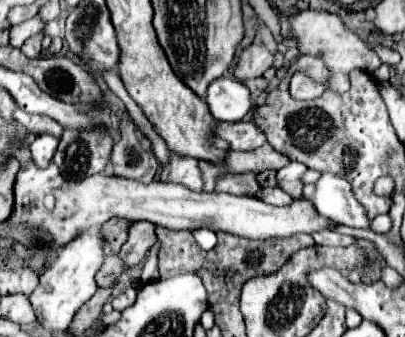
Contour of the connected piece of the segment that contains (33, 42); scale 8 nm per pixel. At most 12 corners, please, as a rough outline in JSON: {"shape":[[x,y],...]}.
{"shape":[[45,33],[29,37],[21,51],[27,57],[37,57]]}

